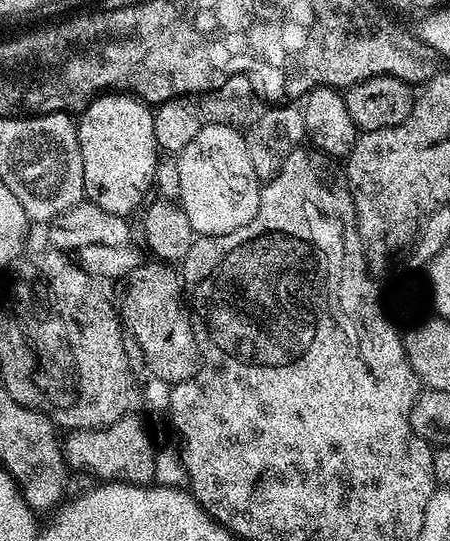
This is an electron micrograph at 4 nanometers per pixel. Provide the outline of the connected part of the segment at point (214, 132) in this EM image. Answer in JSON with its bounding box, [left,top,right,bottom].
[177,125,260,237]

